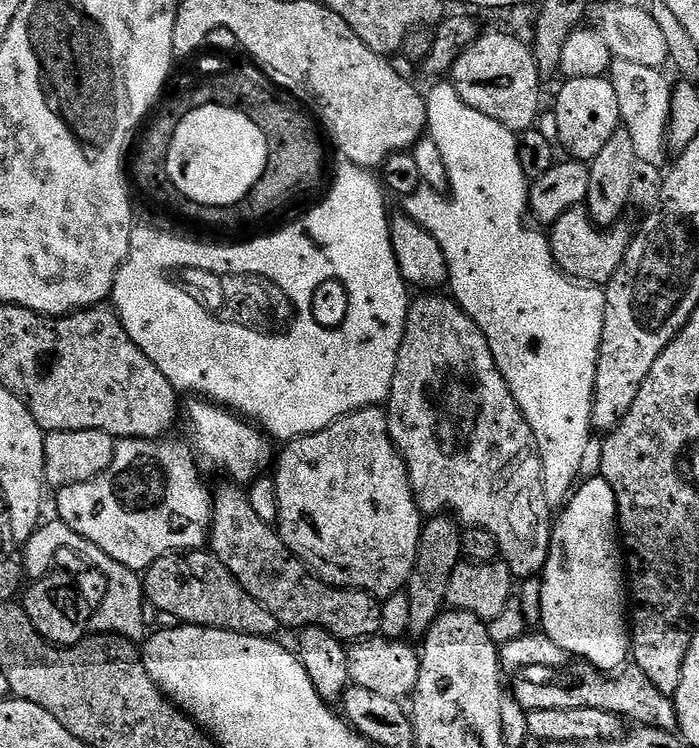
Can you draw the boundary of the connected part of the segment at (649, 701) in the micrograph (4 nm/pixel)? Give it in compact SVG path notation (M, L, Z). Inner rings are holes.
M628 666L615 678L608 674L596 674L593 677L593 680L588 680L577 688L563 688L560 684L539 684L538 681L532 680L536 678L520 678L517 679L520 681L516 684L514 695L518 706L522 706L527 713L534 710L562 710L563 708L601 708L607 712L616 712L631 723L633 720L633 725L636 726L661 728L667 732L677 731L678 714L675 699L662 694L662 690L658 690L658 686L654 686L654 682L650 682L650 678L642 674L642 670Z

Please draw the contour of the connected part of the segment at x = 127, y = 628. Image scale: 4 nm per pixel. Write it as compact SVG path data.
M53 518L52 521L41 523L36 533L28 539L22 546L24 571L29 581L35 582L47 576L50 571L52 559L56 556L56 544L61 544L64 548L69 548L72 552L77 552L86 563L92 568L97 568L104 575L104 580L108 583L108 589L104 592L104 601L100 604L100 609L93 611L90 616L90 628L93 633L102 636L121 636L133 642L140 642L145 639L144 632L144 608L146 609L146 597L144 595L144 582L137 573L130 571L126 566L114 562L98 546L94 546L86 538L79 536L70 526L66 526L64 521Z

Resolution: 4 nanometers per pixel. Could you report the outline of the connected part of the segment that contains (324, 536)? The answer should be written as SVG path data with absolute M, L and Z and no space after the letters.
M373 406L370 408L360 408L357 412L350 413L349 416L343 416L340 420L336 420L330 425L329 428L322 429L321 432L315 432L309 436L299 436L297 440L289 440L283 445L284 453L279 453L278 459L274 464L274 479L276 481L276 489L278 490L278 531L282 542L288 549L290 549L295 556L298 557L306 567L315 575L316 579L323 582L323 584L329 585L334 588L352 588L355 592L369 592L372 596L376 597L377 600L383 602L388 597L398 594L399 592L405 591L408 587L408 579L410 574L414 570L414 562L416 561L416 555L418 554L418 542L420 541L420 529L422 527L422 513L418 505L416 505L416 496L412 492L410 486L410 478L408 477L408 467L404 461L404 457L400 455L400 451L396 449L396 443L392 440L392 435L388 433L388 413L383 407Z

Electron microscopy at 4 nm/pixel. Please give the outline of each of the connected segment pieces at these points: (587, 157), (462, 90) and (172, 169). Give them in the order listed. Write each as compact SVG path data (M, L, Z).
M603 76L565 79L563 83L554 105L560 135L559 147L563 151L565 148L568 151L565 153L571 159L591 162L602 150L602 146L606 146L614 130L621 127L618 94L614 94L611 79Z
M485 31L461 54L458 62L454 62L450 73L450 83L458 90L466 106L486 114L486 118L494 118L494 122L506 126L511 132L517 134L533 127L541 115L540 80L542 80L542 73L538 70L536 55L531 47L525 41L523 44L518 37L511 36L508 32Z
M208 102L201 108L185 111L182 122L172 139L168 151L168 179L167 183L178 186L183 196L193 196L196 200L208 203L227 203L236 200L241 193L248 189L248 185L259 176L260 169L264 166L264 139L261 139L263 130L260 125L252 127L243 116L228 112L214 102Z

